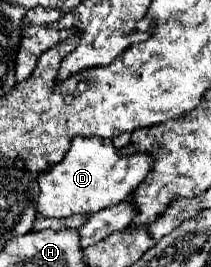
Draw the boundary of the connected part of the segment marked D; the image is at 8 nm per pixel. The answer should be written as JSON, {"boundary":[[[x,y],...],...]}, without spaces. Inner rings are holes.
{"boundary":[[[76,136],[64,160],[52,166],[46,174],[38,176],[40,196],[36,200],[36,210],[46,218],[66,218],[70,214],[98,212],[112,204],[118,204],[136,190],[136,186],[146,178],[148,170],[154,166],[154,158],[144,152],[122,156],[110,140],[104,138],[84,138]]]}

